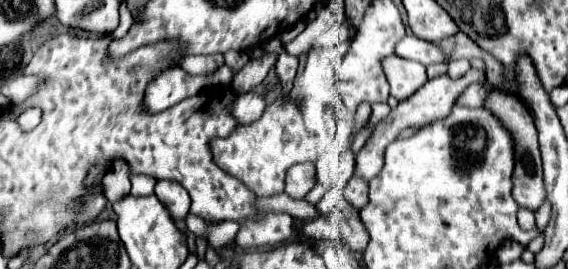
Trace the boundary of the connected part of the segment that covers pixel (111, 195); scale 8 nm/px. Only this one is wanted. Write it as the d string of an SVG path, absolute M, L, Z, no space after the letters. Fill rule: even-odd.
M115 161L111 171L103 177L105 197L109 203L115 203L117 199L123 199L123 195L129 195L131 183L129 183L129 167L123 161Z

